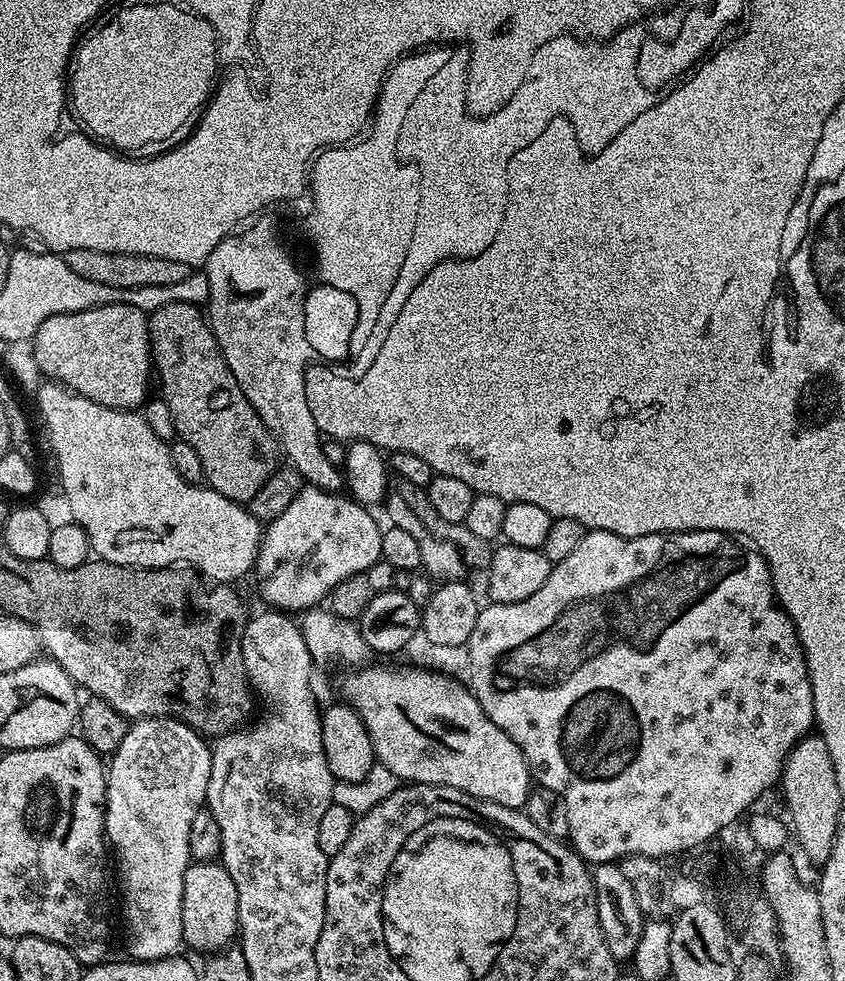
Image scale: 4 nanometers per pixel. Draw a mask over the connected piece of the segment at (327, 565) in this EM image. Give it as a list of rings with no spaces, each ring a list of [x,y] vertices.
[[[311,486],[303,488],[298,494],[298,498],[294,498],[294,502],[290,502],[290,506],[282,514],[278,514],[278,518],[267,522],[260,538],[260,553],[256,559],[254,576],[260,579],[260,596],[268,603],[265,605],[276,610],[283,610],[288,614],[300,614],[307,609],[323,605],[331,597],[332,592],[338,586],[338,582],[346,582],[346,578],[367,573],[368,568],[374,566],[381,559],[380,551],[382,550],[382,528],[376,525],[376,520],[371,514],[373,513],[367,507],[340,492],[328,492],[325,489]]]

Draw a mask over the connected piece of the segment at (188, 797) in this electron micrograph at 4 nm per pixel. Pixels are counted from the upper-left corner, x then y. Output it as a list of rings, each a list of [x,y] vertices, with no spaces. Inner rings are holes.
[[[150,716],[146,720],[135,721],[129,727],[126,738],[122,738],[122,746],[111,753],[108,773],[108,799],[104,805],[104,834],[107,843],[116,851],[116,860],[120,863],[120,884],[124,892],[124,928],[128,931],[127,955],[133,960],[165,960],[167,956],[177,955],[184,944],[182,928],[182,886],[184,875],[192,860],[190,854],[190,822],[194,822],[194,814],[205,807],[208,798],[208,783],[210,782],[210,766],[212,765],[212,749],[209,741],[200,733],[194,731],[189,724],[183,724],[170,716]]]

